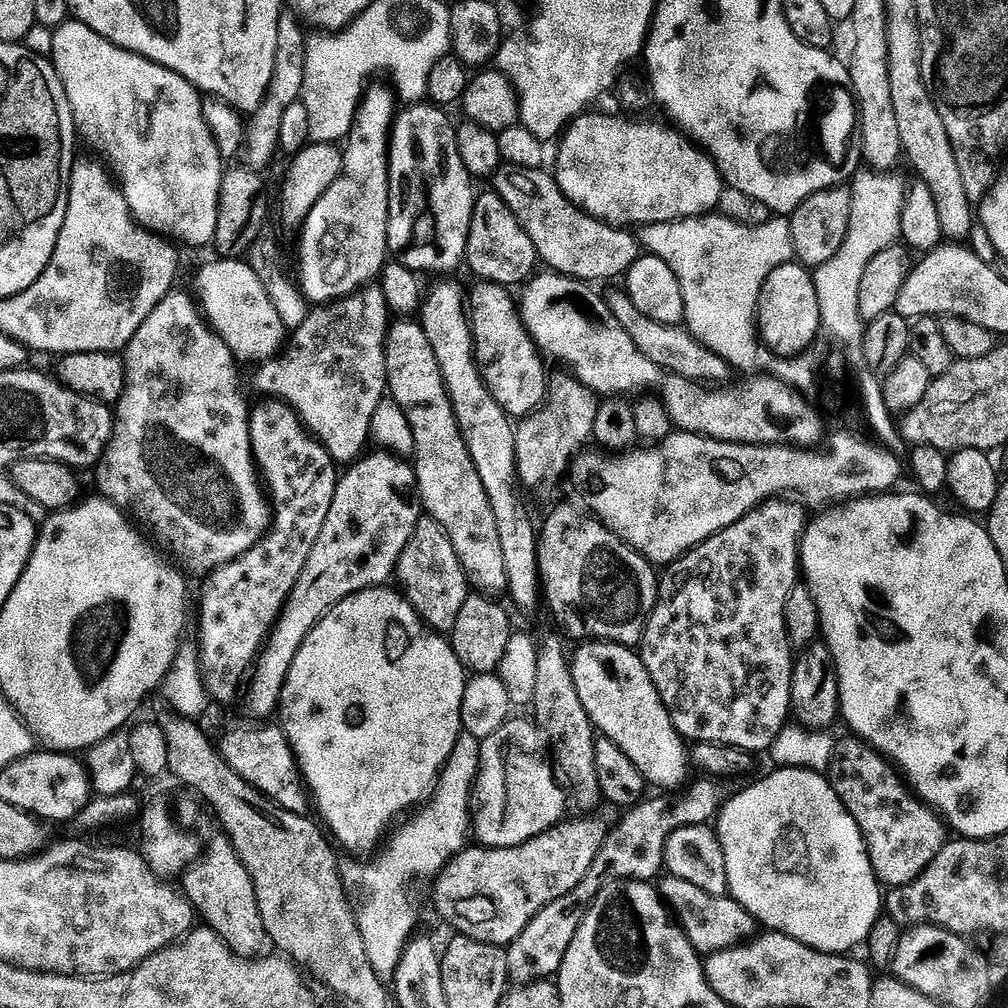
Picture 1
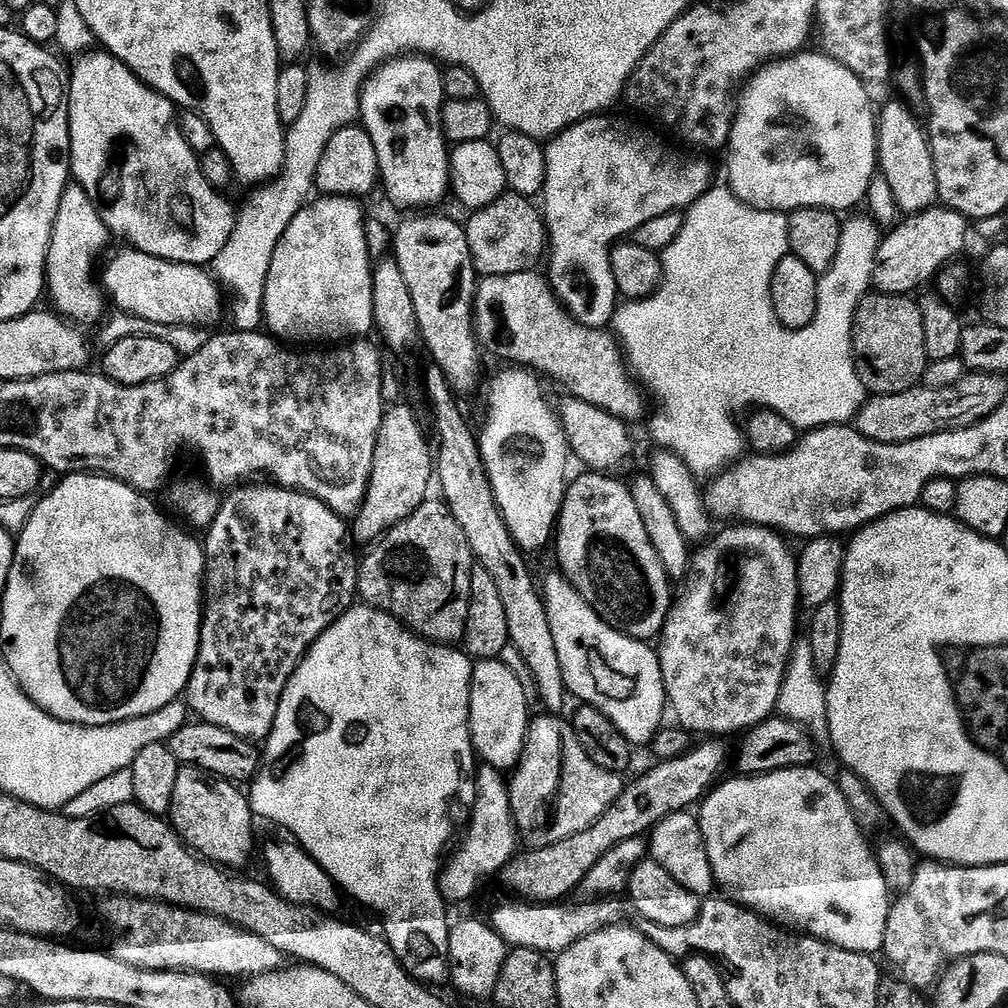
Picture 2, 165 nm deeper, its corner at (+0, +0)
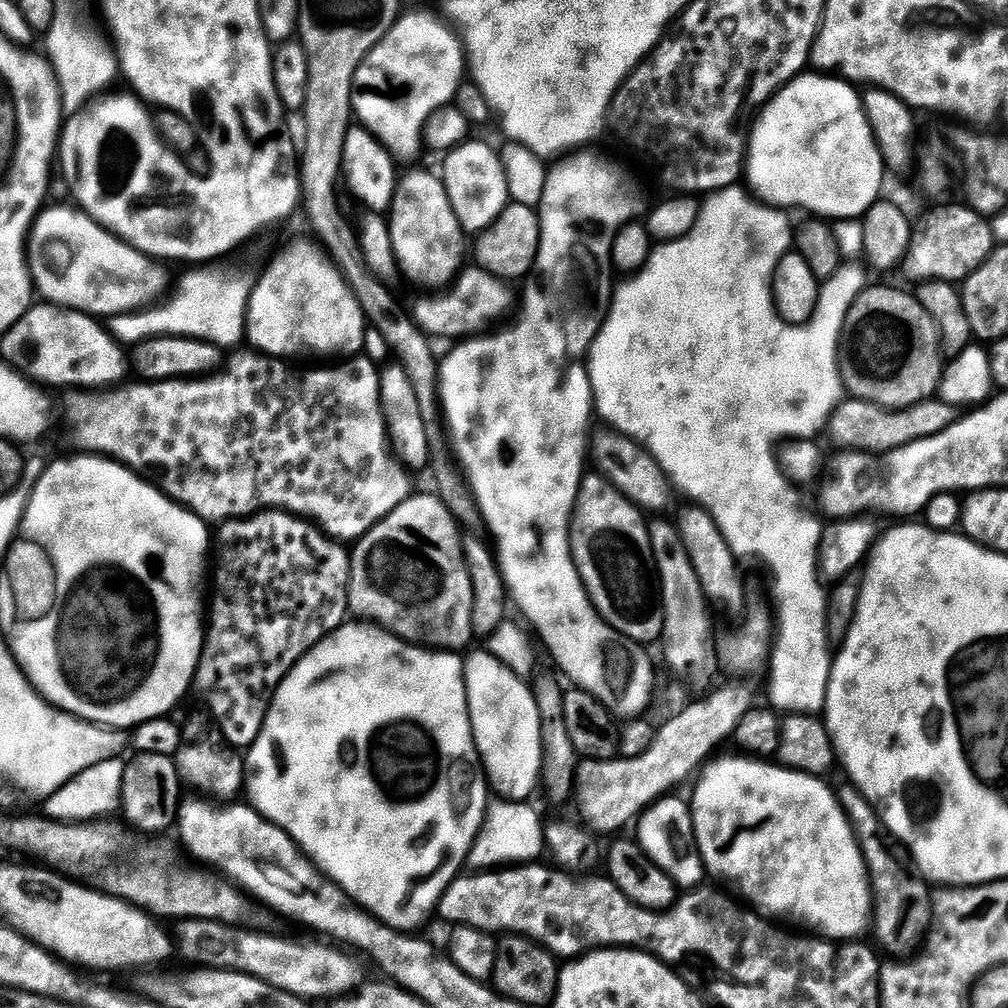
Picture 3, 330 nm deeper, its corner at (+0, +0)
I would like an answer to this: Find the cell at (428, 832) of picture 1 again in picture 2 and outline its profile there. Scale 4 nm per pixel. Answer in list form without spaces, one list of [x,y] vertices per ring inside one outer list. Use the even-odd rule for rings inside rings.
[[[481,767],[476,776],[476,805],[472,808],[472,825],[468,828],[468,837],[464,845],[456,852],[452,861],[443,865],[440,874],[440,892],[445,905],[464,904],[476,896],[476,891],[491,876],[499,877],[504,867],[514,859],[518,849],[518,833],[512,817],[509,781],[499,768]]]

